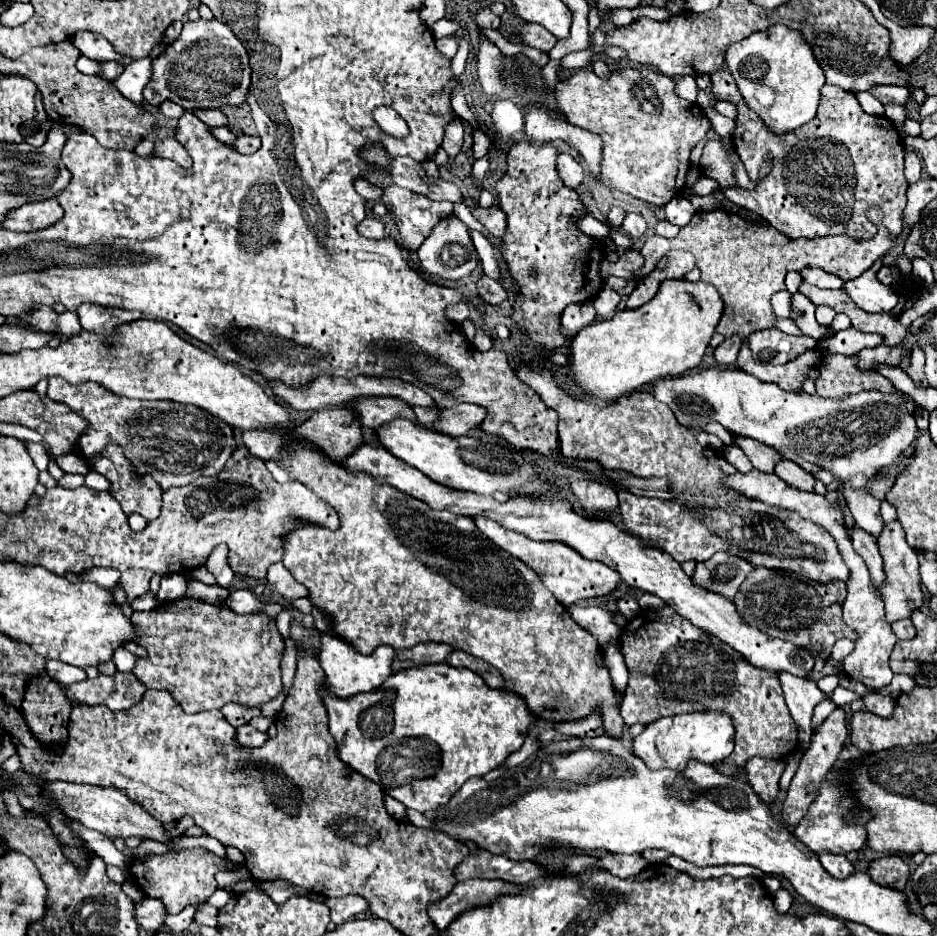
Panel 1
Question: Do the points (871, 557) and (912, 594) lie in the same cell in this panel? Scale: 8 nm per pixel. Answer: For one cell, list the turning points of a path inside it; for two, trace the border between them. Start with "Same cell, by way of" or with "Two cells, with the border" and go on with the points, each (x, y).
Two cells, with the border (875, 587), (879, 587), (882, 583), (884, 583), (885, 579), (885, 573), (883, 570), (883, 559), (879, 552), (879, 538)

